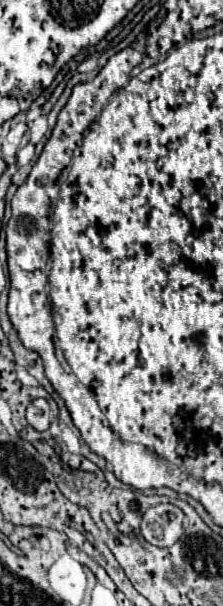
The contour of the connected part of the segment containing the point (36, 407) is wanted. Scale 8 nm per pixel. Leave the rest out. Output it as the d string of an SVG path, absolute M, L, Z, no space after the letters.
M36 399L26 409L26 421L36 431L46 431L50 427L50 405L46 399Z

